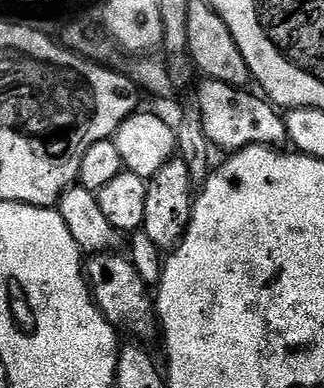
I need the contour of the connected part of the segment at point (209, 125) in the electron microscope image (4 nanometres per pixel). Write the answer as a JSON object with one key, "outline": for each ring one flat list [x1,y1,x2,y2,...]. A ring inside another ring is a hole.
{"outline":[[204,80,201,83,200,94,197,93,195,99,201,106,205,136,217,151,220,149,224,150,223,152,235,152,248,146,280,148,288,142,286,124,281,111,259,93,247,94,249,92,247,89,211,80]]}

